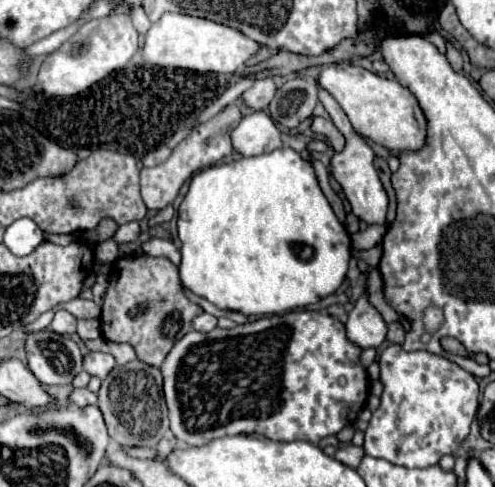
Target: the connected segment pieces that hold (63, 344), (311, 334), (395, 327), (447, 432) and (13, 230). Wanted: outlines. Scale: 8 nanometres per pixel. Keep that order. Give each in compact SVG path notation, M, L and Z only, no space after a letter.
M49 329L29 333L25 353L29 369L45 385L69 385L83 369L79 345Z
M291 311L291 313L283 313L283 315L269 315L269 317L261 317L261 319L255 319L251 323L245 323L245 325L237 325L233 329L215 327L209 333L189 331L183 339L179 339L173 345L173 349L169 351L169 355L165 357L165 361L161 365L163 393L165 393L169 417L171 417L171 431L175 433L175 437L179 441L183 441L187 445L193 445L193 447L205 445L205 443L209 443L211 439L217 439L217 437L239 435L239 433L257 433L257 435L269 437L273 441L307 441L307 443L317 445L323 437L335 435L345 425L353 423L355 417L359 415L359 411L365 407L365 401L367 401L367 371L359 363L359 353L361 353L361 349L347 339L345 327L343 327L341 321L333 319L331 315L321 315L317 311Z
M389 323L389 329L387 329L387 341L391 343L403 343L403 337L405 337L405 331L399 323Z
M401 345L385 347L379 353L377 361L381 367L379 381L383 383L383 393L381 393L381 405L373 413L369 427L365 431L365 445L363 445L365 453L401 467L429 467L439 463L443 455L453 455L459 449L459 445L467 439L469 427L479 407L479 385L475 377L465 369L461 369L457 363L441 355L429 351L409 353Z
M27 217L13 221L3 233L3 245L7 245L7 249L19 257L29 255L41 241L43 231L37 227L33 219Z

